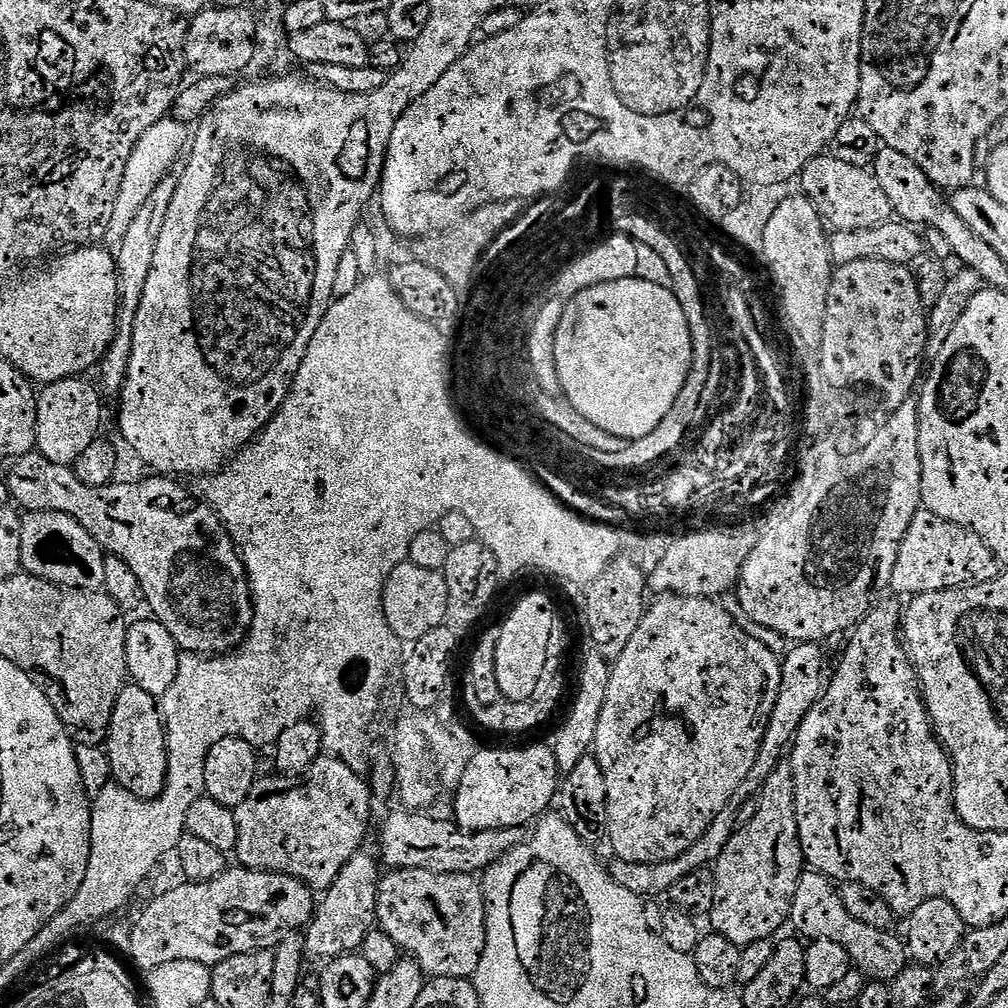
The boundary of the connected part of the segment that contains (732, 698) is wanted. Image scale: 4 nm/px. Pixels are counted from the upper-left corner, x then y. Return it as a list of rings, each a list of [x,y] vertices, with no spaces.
[[[661,595],[656,601],[647,605],[642,622],[638,622],[638,630],[634,630],[634,638],[626,645],[626,650],[611,665],[610,686],[606,686],[606,703],[602,705],[602,714],[598,718],[598,734],[594,745],[594,755],[598,766],[602,766],[602,778],[606,778],[606,802],[608,803],[607,843],[612,843],[615,859],[626,862],[666,862],[678,858],[714,822],[718,810],[734,798],[734,790],[742,786],[746,774],[760,753],[760,747],[766,734],[766,726],[770,722],[770,714],[776,705],[780,689],[781,657],[772,653],[755,638],[750,638],[743,623],[732,617],[715,599],[702,597],[684,597],[677,595]]]

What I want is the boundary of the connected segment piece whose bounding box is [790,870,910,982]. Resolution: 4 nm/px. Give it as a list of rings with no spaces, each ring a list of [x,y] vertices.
[[[805,870],[800,876],[798,890],[794,894],[792,903],[790,924],[801,932],[799,933],[801,937],[808,936],[809,941],[838,942],[838,946],[846,950],[853,965],[872,982],[892,981],[910,960],[905,941],[901,937],[899,940],[894,934],[895,931],[874,930],[874,926],[866,926],[863,922],[858,922],[858,918],[853,918],[846,911],[846,906],[842,906],[837,885],[815,870]]]

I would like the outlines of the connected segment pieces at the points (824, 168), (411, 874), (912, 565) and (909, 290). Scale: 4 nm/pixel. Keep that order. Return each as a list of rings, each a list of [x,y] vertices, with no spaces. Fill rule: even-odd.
[[[829,154],[813,158],[798,177],[803,195],[820,211],[820,217],[835,231],[866,230],[885,223],[893,215],[890,198],[886,198],[878,178],[867,168],[838,162]]]
[[[398,868],[381,875],[376,924],[394,940],[405,957],[415,960],[425,977],[467,980],[476,973],[486,946],[487,913],[484,909],[484,889],[475,875],[438,874],[417,868]]]
[[[921,510],[916,513],[914,522],[910,522],[906,538],[902,538],[890,588],[903,598],[911,598],[951,588],[971,588],[973,584],[990,582],[997,575],[997,558],[978,534],[954,522],[946,522],[946,518],[938,518],[938,514]]]
[[[863,260],[839,265],[833,271],[826,298],[822,342],[818,349],[818,355],[820,355],[818,368],[829,385],[869,384],[880,392],[888,392],[893,405],[900,404],[909,399],[921,383],[927,350],[928,312],[918,294],[916,273],[909,265]]]

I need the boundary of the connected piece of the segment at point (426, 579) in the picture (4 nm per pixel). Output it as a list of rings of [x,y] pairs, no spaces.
[[[409,560],[396,566],[384,583],[383,612],[395,636],[406,644],[416,643],[430,630],[441,627],[449,602],[443,573],[415,566]]]

